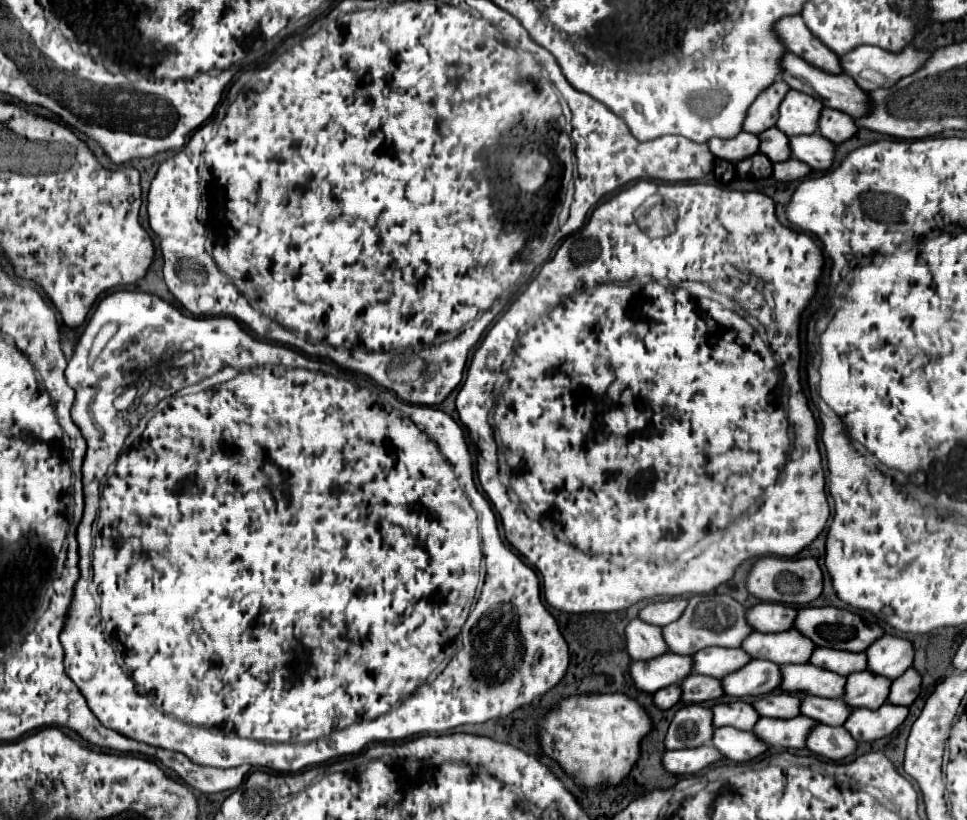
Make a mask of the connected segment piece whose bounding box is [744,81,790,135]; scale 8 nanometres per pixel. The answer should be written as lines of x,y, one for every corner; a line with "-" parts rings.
778,81
772,87
768,87
762,93
762,97
758,97
752,103
752,107
748,109
748,115
744,121
744,131
760,135
762,131
774,127
776,117
778,117
778,107
788,91
790,91
790,85
786,85
786,81

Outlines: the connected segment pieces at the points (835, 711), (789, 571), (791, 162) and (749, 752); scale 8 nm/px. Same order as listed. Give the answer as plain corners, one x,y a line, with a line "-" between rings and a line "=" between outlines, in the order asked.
806,697
802,701
802,715
808,715
824,725
844,725
850,717
852,707
846,705
844,699
822,699
822,697
=
764,557
760,559
746,581
748,591
762,599
762,601
774,601
774,603
786,603
786,605
806,605
820,597
822,593
822,569
818,567
816,559
778,559
778,557
=
788,159
782,163
774,163
774,179
778,181
796,181
796,179
804,179
810,173
810,165
806,165
800,159
=
720,727
720,729
716,729
712,745
722,755
726,755
730,761
736,761
736,763
744,763
744,761
756,759
756,757
764,755
770,749
754,733
738,731
734,727

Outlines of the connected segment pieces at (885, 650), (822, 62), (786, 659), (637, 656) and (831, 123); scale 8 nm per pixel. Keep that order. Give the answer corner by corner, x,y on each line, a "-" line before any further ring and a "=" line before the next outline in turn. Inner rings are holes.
884,635
878,641
874,641
874,645
870,645
866,655
870,671
896,679
908,667
912,667
914,645
908,639
896,635
=
800,15
778,21
776,31
778,37
784,41
784,45
790,49
790,53
802,57
804,61
816,65
826,73
832,75
844,73
844,69
840,67
840,57
834,55
834,51
830,51
822,41
818,41
818,37
810,33
=
798,629
782,631
776,635
754,631
742,643
742,649
746,649
746,653
750,653
754,659
766,659
778,665
808,663
814,647
816,645
808,637
804,637
=
640,619
628,623
626,643
628,643
628,653
634,661
650,661
654,657
668,653
668,645
662,637
662,627
644,623
=
828,107
822,111
820,135
830,139
832,143
836,143
836,145
844,143
852,135
856,135
856,131
858,131
858,125
856,125
856,121
850,115
840,113
836,109
828,109

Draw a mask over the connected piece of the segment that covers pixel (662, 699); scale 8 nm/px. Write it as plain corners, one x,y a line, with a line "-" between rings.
670,685
670,687
664,687
664,689
660,689
660,691
654,693
654,703
660,709
670,709
680,699
682,699
682,687
680,685

